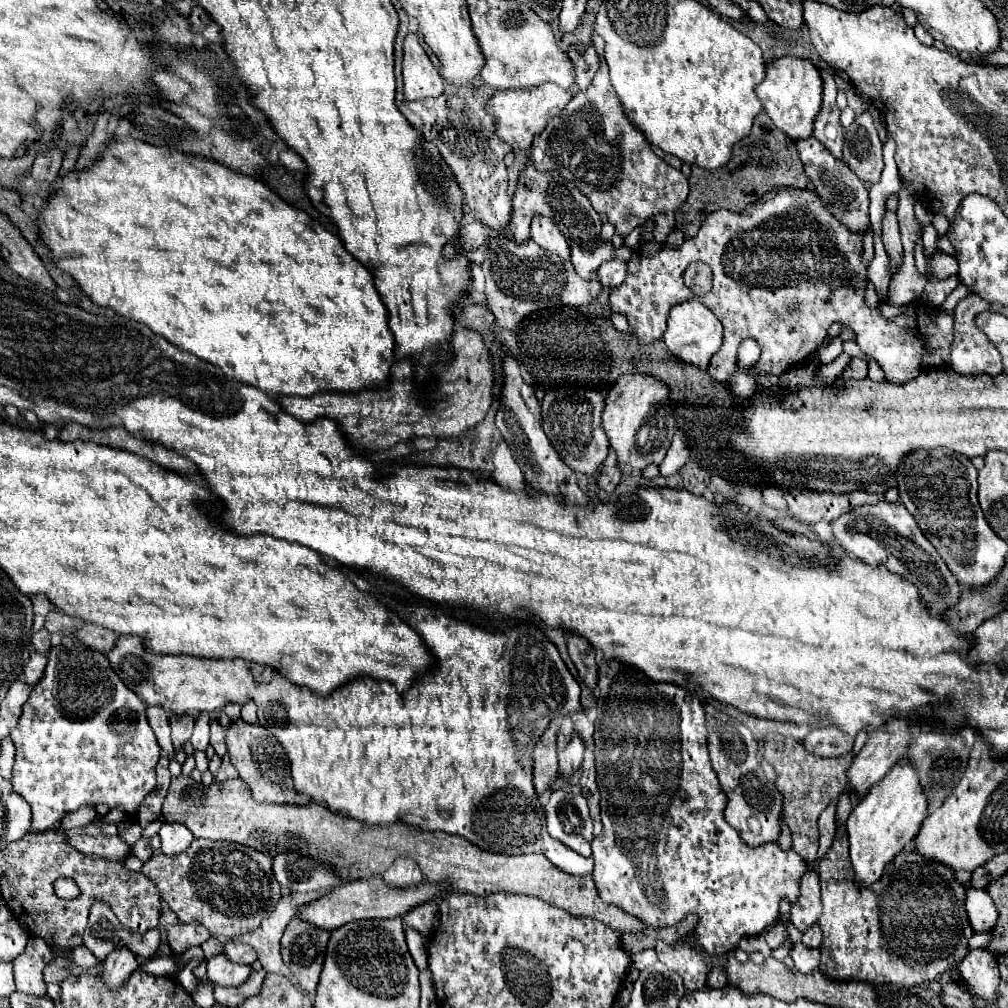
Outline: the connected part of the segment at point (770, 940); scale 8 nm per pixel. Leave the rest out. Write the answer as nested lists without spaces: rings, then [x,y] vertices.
[[[776,923],[774,927],[770,927],[770,929],[764,933],[764,937],[766,937],[766,943],[770,945],[770,949],[778,949],[778,947],[784,945],[786,941],[792,943],[792,939],[790,939],[790,935],[788,935],[788,931],[786,931],[786,927],[784,927],[782,923]]]

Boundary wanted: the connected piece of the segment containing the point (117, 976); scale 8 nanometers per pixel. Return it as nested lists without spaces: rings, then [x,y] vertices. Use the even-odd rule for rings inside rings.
[[[120,947],[102,961],[102,971],[98,975],[108,987],[116,989],[116,985],[124,985],[124,981],[132,975],[132,971],[138,969],[138,965],[138,957],[128,947]]]

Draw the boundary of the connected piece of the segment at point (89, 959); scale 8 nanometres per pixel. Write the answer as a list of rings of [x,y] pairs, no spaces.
[[[76,947],[72,949],[72,953],[66,953],[68,959],[72,959],[76,963],[76,967],[82,967],[82,969],[90,969],[92,965],[98,965],[100,961],[92,955],[92,951],[88,951],[86,947]]]

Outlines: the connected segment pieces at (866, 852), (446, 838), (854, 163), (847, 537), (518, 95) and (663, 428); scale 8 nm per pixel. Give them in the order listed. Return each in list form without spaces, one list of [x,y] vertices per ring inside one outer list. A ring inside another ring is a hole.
[[[910,763],[894,765],[882,781],[870,787],[846,821],[856,885],[866,887],[880,879],[892,857],[896,857],[896,853],[900,853],[906,843],[918,835],[918,829],[926,819],[926,811],[928,799],[920,787],[920,777]]]
[[[188,775],[174,777],[162,805],[162,821],[186,825],[194,837],[224,839],[254,847],[272,855],[280,849],[296,849],[316,861],[330,863],[338,875],[346,879],[362,879],[382,875],[398,855],[412,857],[428,881],[450,881],[452,891],[490,895],[490,893],[518,893],[548,901],[576,917],[594,917],[618,931],[644,931],[644,921],[626,913],[624,909],[604,903],[598,895],[592,875],[574,877],[554,867],[542,853],[538,855],[498,855],[482,851],[460,835],[444,831],[422,831],[402,821],[390,825],[366,825],[358,819],[332,813],[318,803],[310,805],[268,805],[256,803],[248,785],[238,779],[224,783],[202,785]]]
[[[868,111],[856,115],[854,123],[844,131],[842,159],[866,185],[880,181],[884,169],[882,141],[878,139],[876,127]]]
[[[880,501],[876,505],[860,505],[830,523],[832,535],[838,545],[854,555],[856,559],[868,563],[870,567],[884,565],[890,573],[904,577],[918,587],[922,603],[926,607],[954,607],[960,599],[960,583],[952,577],[952,571],[944,559],[936,553],[932,543],[924,537],[916,519],[900,503]]]
[[[542,83],[532,89],[512,89],[498,91],[488,103],[488,111],[494,115],[498,125],[498,135],[506,139],[514,149],[530,149],[532,139],[546,129],[546,125],[568,105],[576,89],[562,89],[556,83]]]
[[[624,375],[608,391],[602,411],[602,429],[616,451],[618,467],[630,467],[632,473],[640,473],[648,465],[660,465],[676,431],[672,417],[672,405],[668,389],[662,381],[646,375]]]

